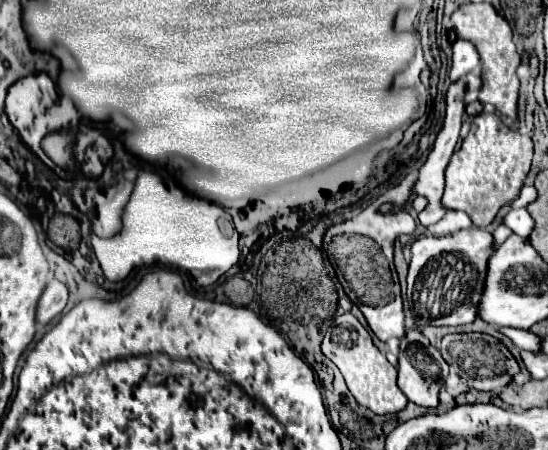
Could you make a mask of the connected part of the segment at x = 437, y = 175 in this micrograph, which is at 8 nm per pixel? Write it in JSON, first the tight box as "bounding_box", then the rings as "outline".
{"bounding_box":[414,80,466,226],"outline":[[[462,80],[454,82],[450,88],[448,88],[448,94],[446,94],[446,120],[444,120],[444,128],[442,132],[438,134],[436,138],[436,144],[426,160],[426,164],[420,168],[420,176],[418,176],[418,182],[414,186],[414,192],[424,196],[428,200],[428,206],[424,208],[424,214],[420,214],[420,222],[422,226],[430,226],[430,224],[436,224],[438,220],[444,218],[444,214],[448,212],[448,208],[442,204],[442,192],[444,192],[444,170],[450,162],[450,156],[454,154],[454,148],[456,148],[456,142],[458,142],[458,136],[460,136],[460,128],[462,128],[462,114],[464,114],[464,108],[466,108],[466,102],[464,102],[464,96],[466,96],[466,84]]]}

